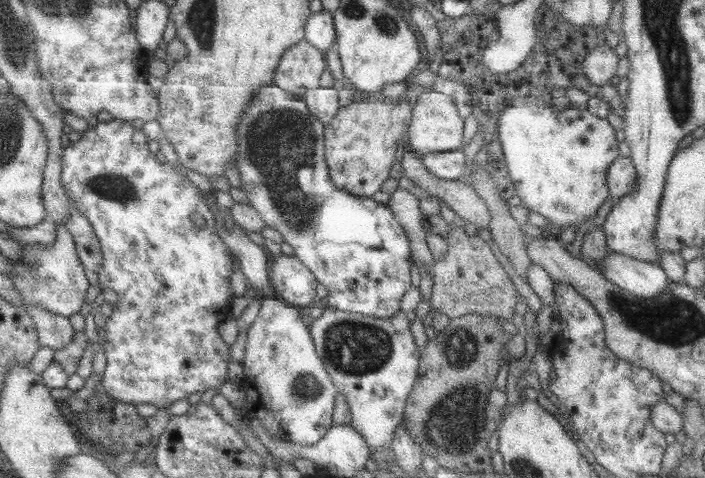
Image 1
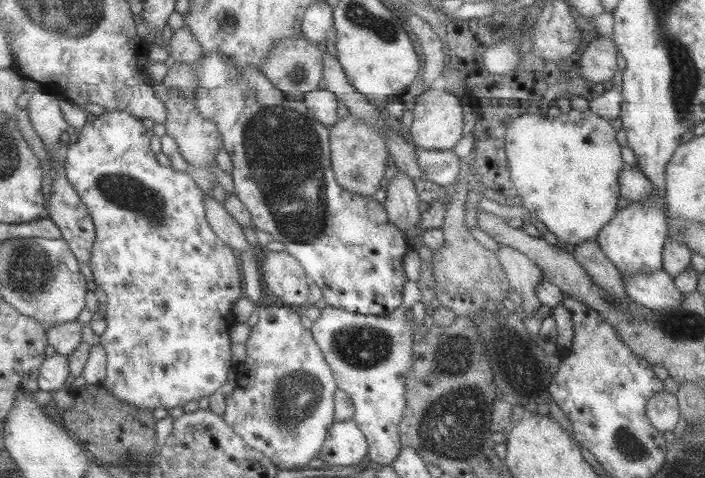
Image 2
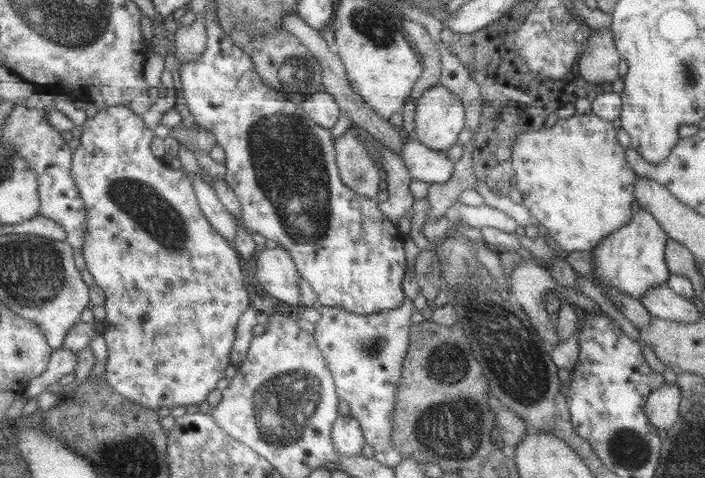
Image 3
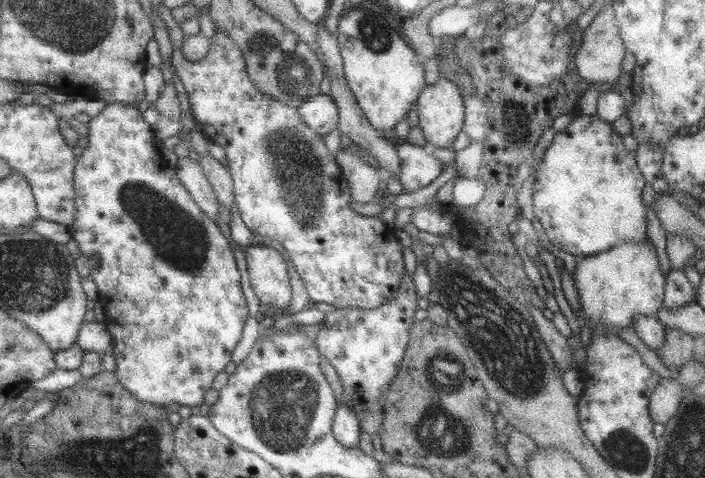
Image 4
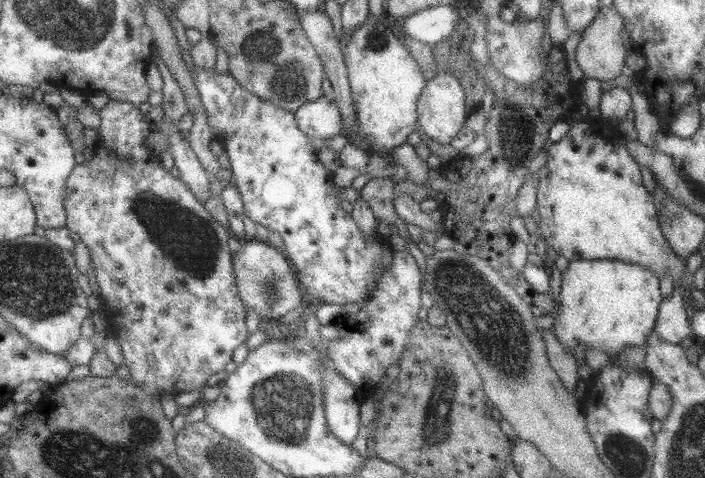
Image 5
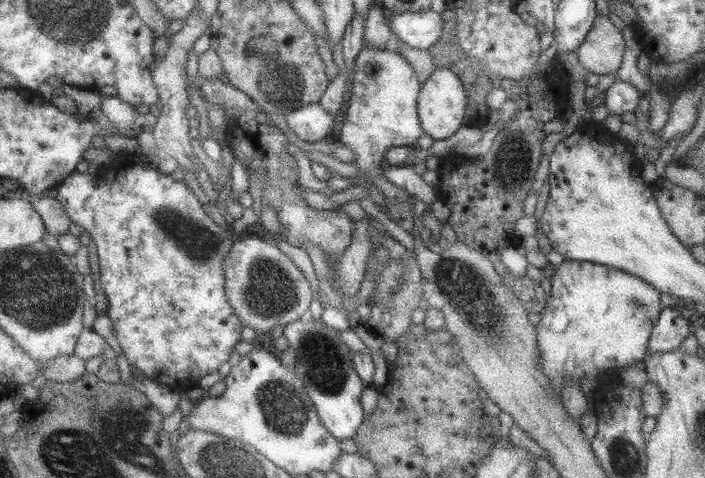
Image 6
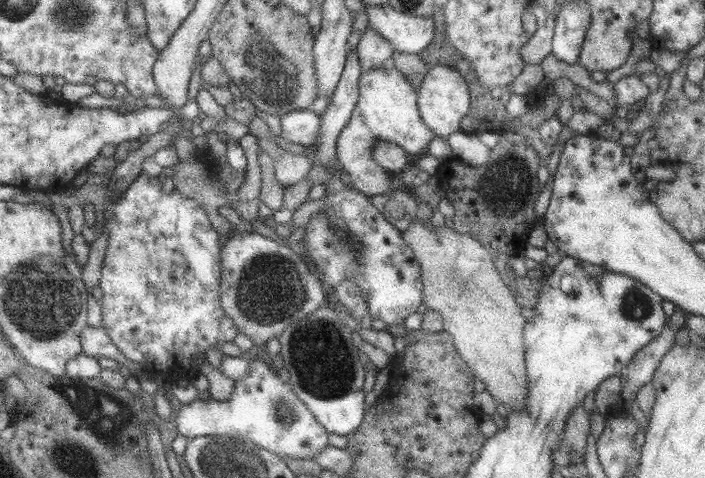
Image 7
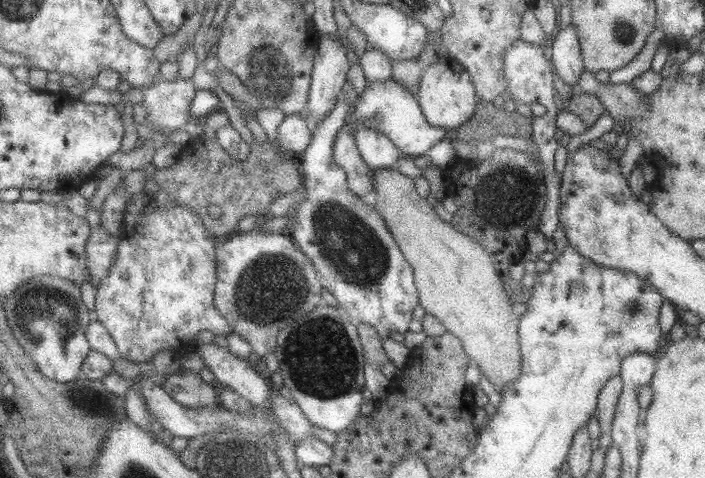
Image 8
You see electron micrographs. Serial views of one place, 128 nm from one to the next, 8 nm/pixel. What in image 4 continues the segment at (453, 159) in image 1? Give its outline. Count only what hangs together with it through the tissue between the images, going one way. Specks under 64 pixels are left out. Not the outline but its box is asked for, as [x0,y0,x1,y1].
[396,140,443,192]

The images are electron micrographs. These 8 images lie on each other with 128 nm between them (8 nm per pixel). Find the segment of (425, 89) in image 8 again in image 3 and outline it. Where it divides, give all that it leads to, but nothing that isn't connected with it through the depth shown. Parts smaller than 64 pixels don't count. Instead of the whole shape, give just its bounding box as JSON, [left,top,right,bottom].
[413,83,464,152]

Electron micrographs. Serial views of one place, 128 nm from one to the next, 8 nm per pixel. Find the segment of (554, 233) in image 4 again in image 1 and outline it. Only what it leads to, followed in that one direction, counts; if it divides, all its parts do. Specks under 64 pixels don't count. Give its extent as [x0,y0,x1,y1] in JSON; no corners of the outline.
[497,98,619,229]

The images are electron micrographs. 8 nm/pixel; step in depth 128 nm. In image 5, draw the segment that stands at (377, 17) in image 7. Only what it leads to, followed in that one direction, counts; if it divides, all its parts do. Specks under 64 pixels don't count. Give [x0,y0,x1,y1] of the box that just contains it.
[401,5,459,46]

